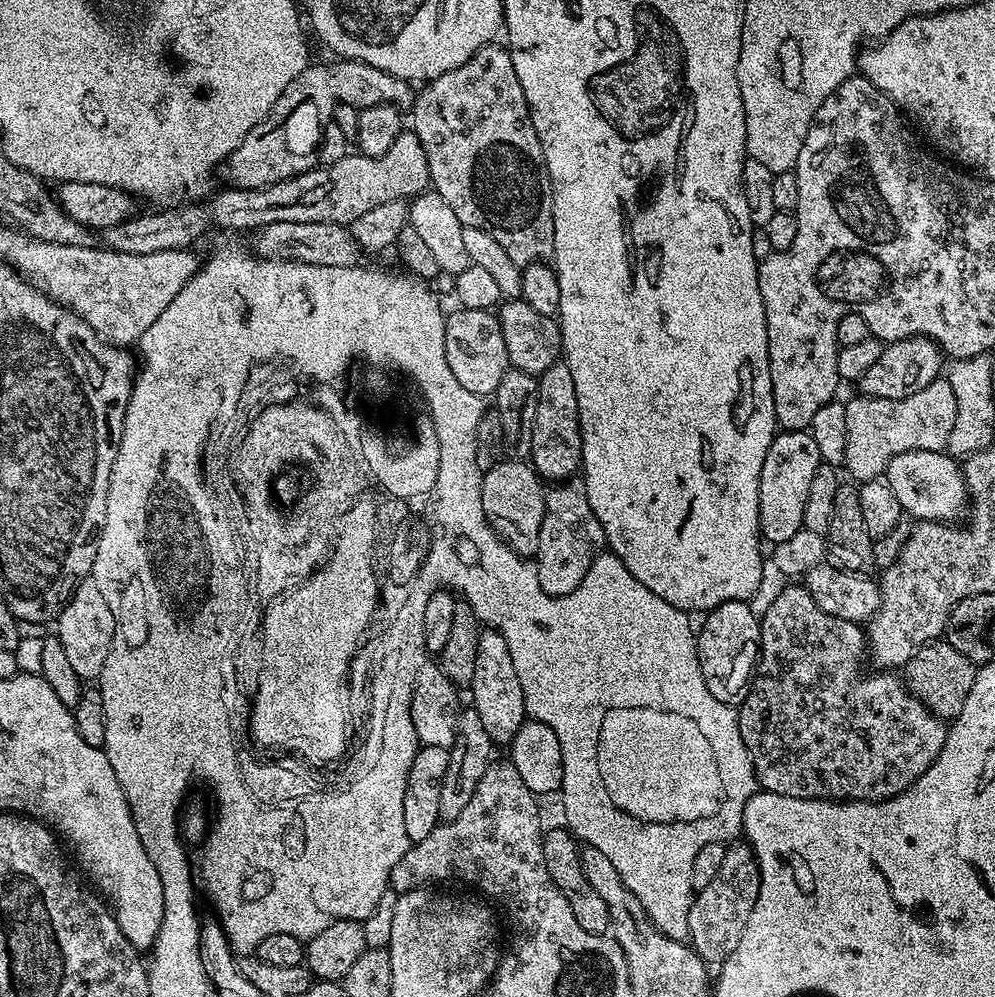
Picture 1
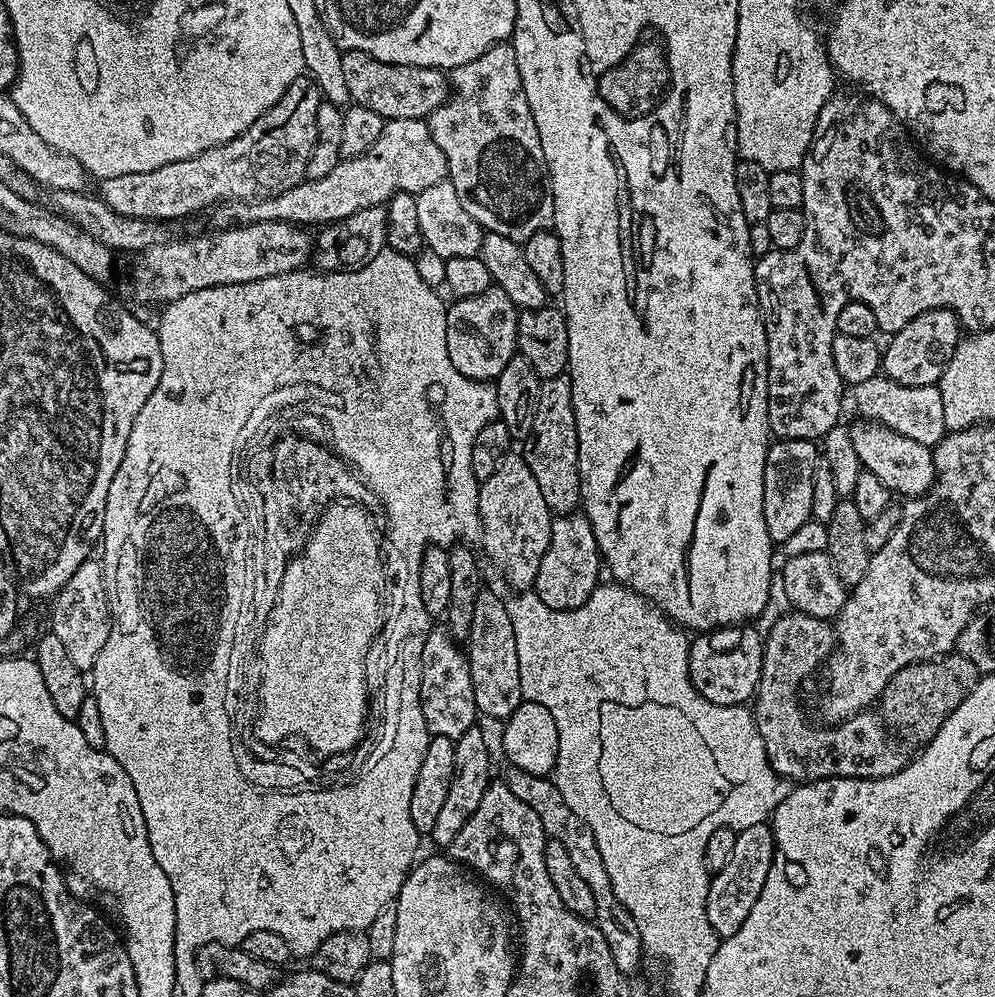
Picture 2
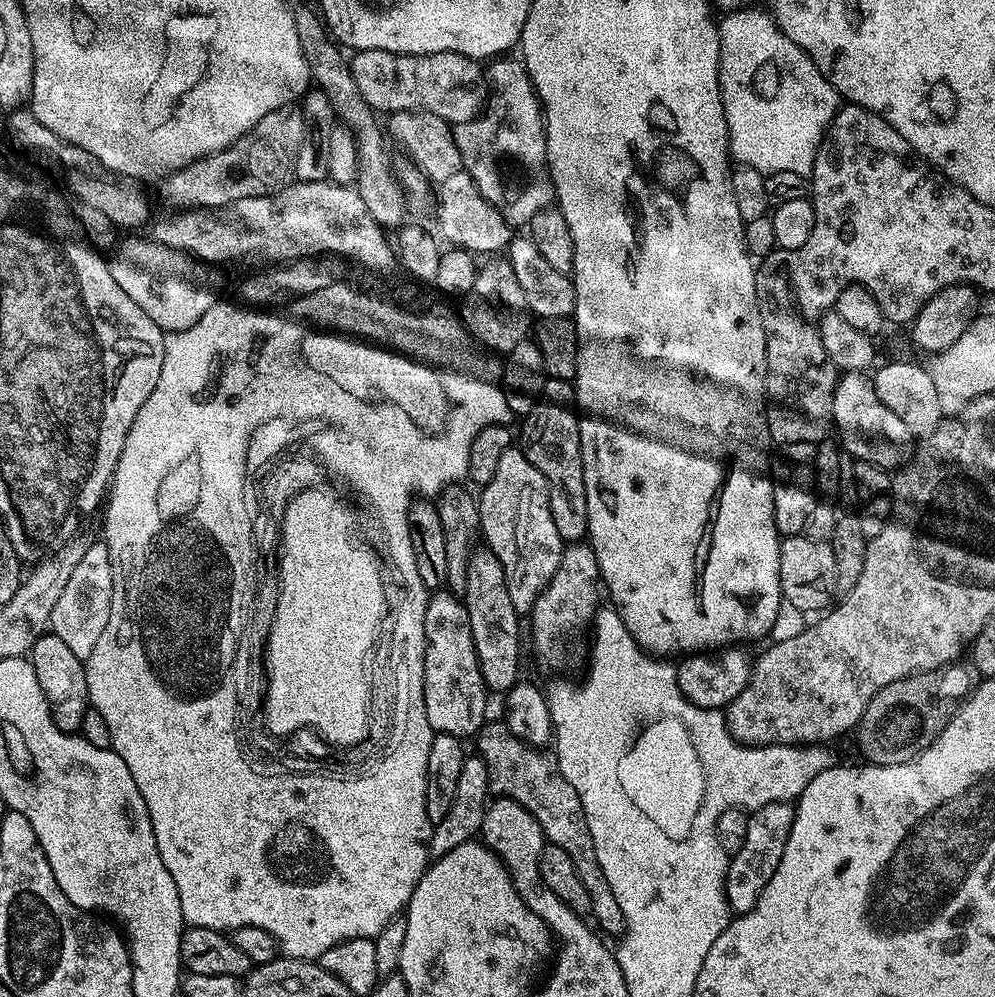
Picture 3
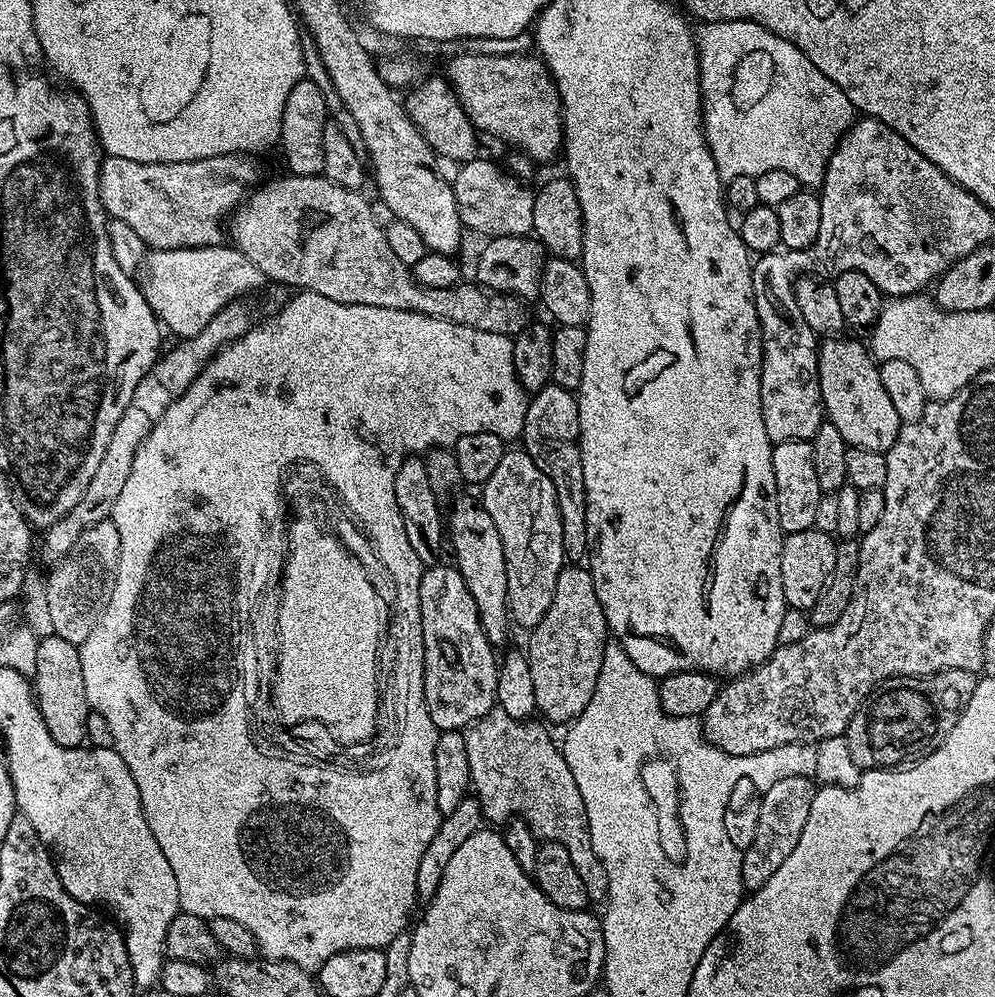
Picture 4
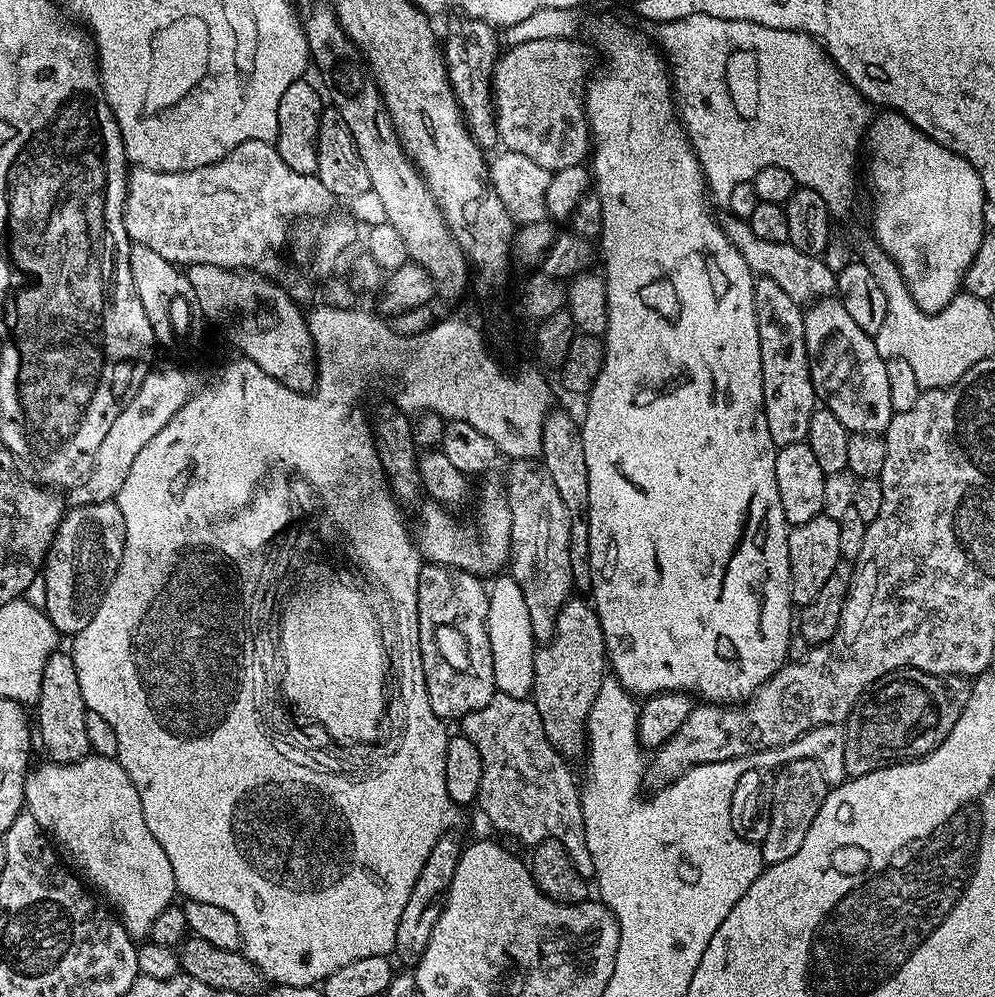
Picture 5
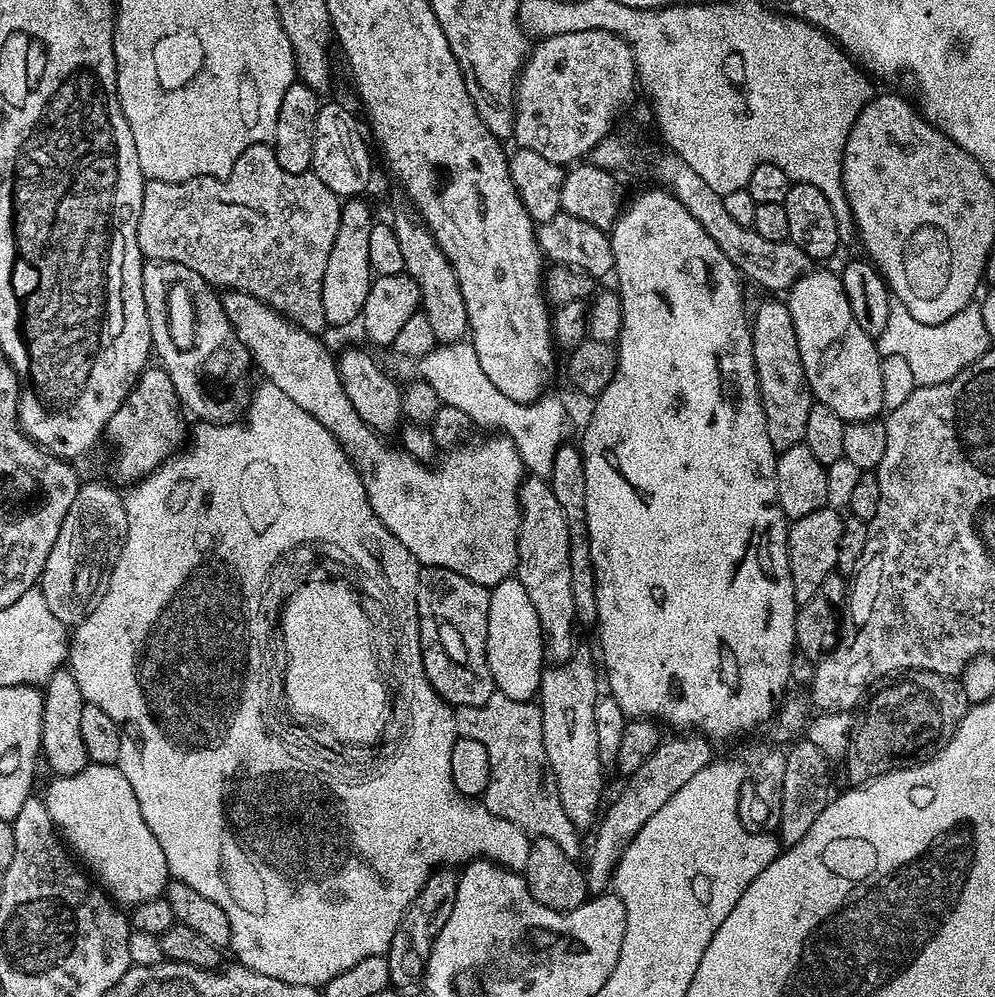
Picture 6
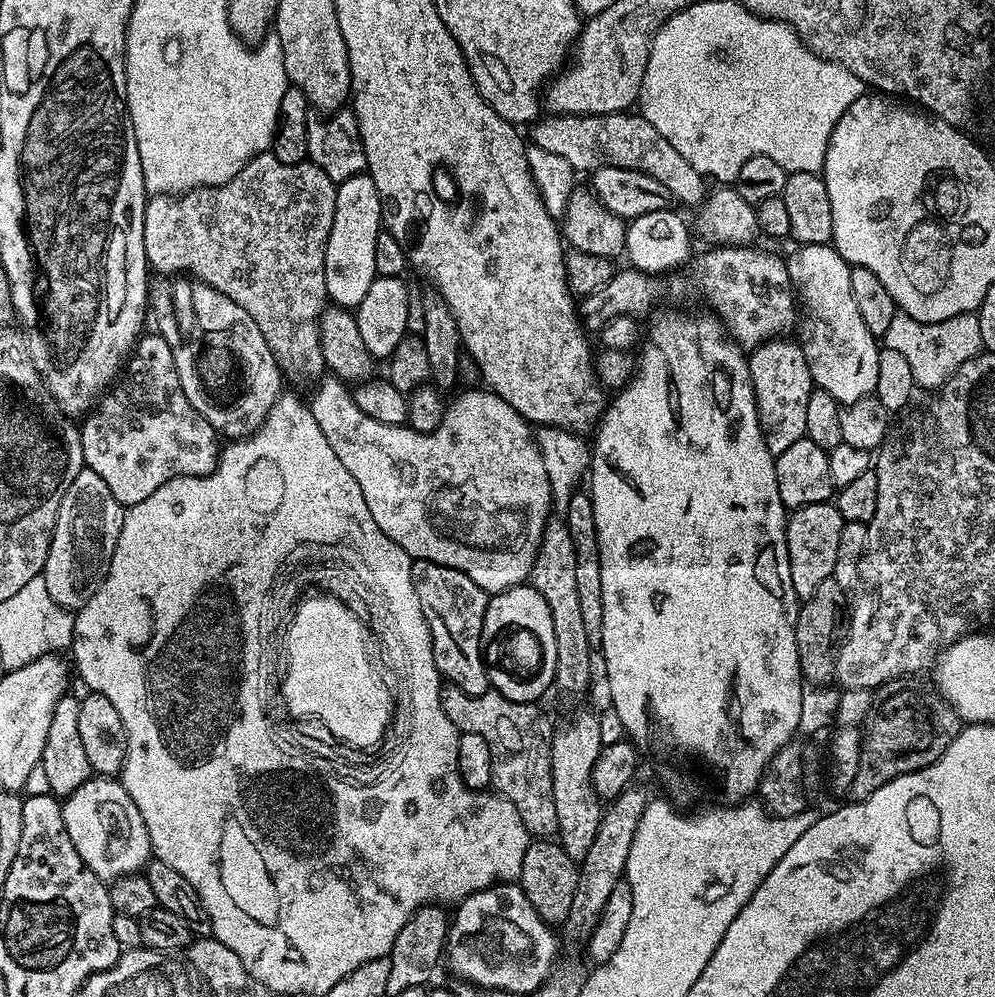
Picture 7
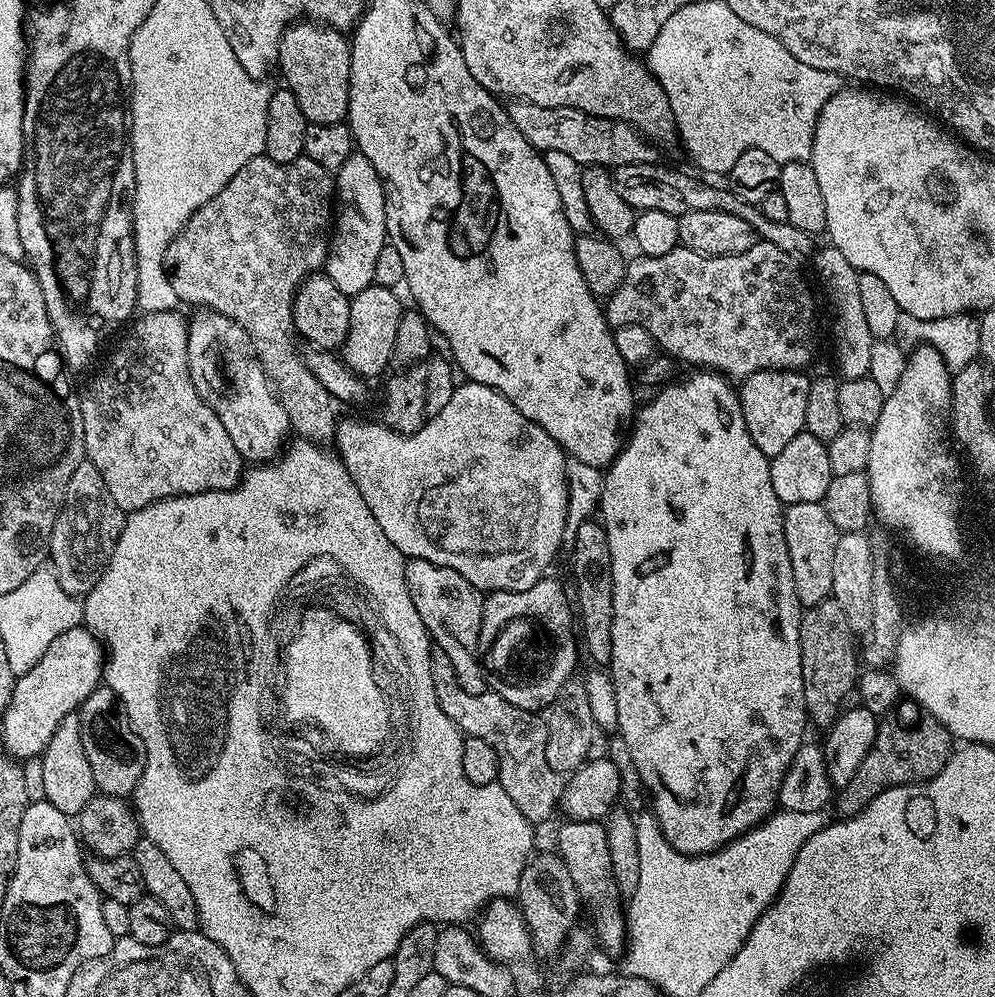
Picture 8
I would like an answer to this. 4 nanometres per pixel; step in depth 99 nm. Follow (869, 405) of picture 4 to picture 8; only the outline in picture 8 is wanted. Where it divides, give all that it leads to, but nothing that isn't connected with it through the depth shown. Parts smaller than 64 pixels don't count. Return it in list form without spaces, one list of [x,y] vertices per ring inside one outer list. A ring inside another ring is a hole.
[[[831,246],[817,247],[811,257],[812,264],[816,267],[816,276],[836,311],[836,321],[832,324],[832,336],[836,339],[836,364],[840,367],[840,376],[845,380],[867,376],[870,370],[870,350],[873,338],[866,327],[866,317],[862,314],[862,302],[858,298],[858,278],[860,273],[846,257],[842,250]],[[816,256],[816,257],[815,257]]]

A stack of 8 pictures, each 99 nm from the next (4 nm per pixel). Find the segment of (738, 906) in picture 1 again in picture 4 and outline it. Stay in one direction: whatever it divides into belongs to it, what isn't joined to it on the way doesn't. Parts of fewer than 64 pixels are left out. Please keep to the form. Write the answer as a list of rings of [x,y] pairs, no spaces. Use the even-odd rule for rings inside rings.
[[[787,776],[782,782],[774,782],[774,786],[763,789],[758,805],[758,834],[754,834],[754,842],[743,849],[742,882],[749,893],[754,893],[766,882],[770,882],[774,870],[790,858],[790,850],[798,846],[798,838],[802,838],[802,826],[806,826],[806,818],[810,818],[810,802],[814,802],[817,785],[806,776]]]

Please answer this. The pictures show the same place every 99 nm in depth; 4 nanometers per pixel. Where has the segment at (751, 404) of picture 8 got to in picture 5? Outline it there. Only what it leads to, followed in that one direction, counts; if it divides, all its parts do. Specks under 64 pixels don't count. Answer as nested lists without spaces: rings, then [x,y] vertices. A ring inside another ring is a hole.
[[[760,278],[754,283],[756,321],[762,358],[762,390],[764,413],[770,426],[770,438],[778,446],[807,441],[810,414],[818,406],[816,391],[810,378],[808,351],[801,307],[778,286],[778,282]]]

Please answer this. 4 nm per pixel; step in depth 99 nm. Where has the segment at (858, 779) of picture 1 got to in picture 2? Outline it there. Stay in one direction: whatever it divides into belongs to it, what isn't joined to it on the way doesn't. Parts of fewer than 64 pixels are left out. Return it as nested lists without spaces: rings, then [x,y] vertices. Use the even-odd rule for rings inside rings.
[[[789,610],[782,618],[778,618],[777,625],[774,626],[774,630],[766,634],[764,641],[764,661],[762,662],[762,670],[760,671],[760,685],[756,687],[756,694],[754,697],[754,715],[756,717],[756,725],[758,726],[758,734],[762,734],[764,739],[764,745],[766,746],[766,754],[768,755],[768,761],[772,763],[772,768],[776,772],[777,776],[783,776],[785,780],[789,782],[807,782],[809,780],[825,780],[826,778],[834,778],[835,776],[853,776],[854,778],[862,778],[863,780],[877,780],[878,778],[886,778],[890,774],[898,774],[898,770],[902,770],[906,763],[906,755],[900,747],[902,747],[901,741],[897,739],[895,735],[890,731],[887,724],[875,711],[865,710],[860,712],[856,716],[851,716],[848,720],[841,720],[833,723],[831,726],[825,726],[823,723],[811,724],[808,721],[808,716],[804,713],[804,708],[800,705],[800,691],[804,688],[804,683],[811,678],[812,672],[821,671],[822,662],[827,661],[828,657],[832,655],[832,649],[836,646],[836,630],[835,627],[829,621],[822,618],[814,618],[810,614],[805,612],[798,612],[795,610]]]

